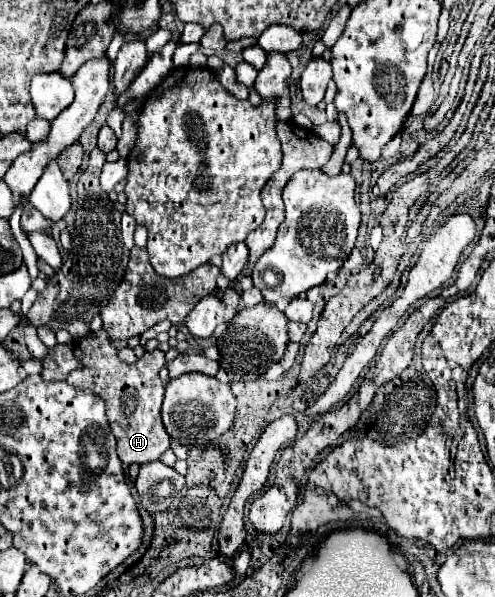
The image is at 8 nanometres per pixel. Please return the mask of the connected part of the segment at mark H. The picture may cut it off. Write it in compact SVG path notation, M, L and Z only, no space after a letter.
M90 331L86 337L82 337L82 341L74 345L74 355L82 361L84 369L72 371L66 381L78 389L90 389L106 403L106 417L118 443L120 461L124 465L144 465L158 459L170 447L170 437L160 421L164 383L160 381L158 371L166 363L164 353L152 351L142 355L140 361L126 365L118 359L114 345L106 337L106 331Z

